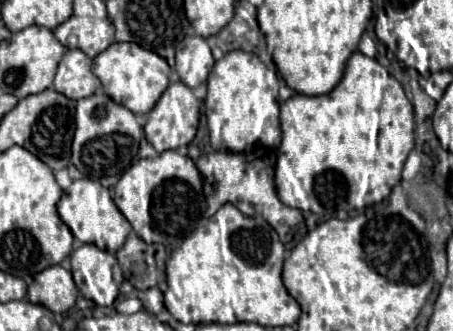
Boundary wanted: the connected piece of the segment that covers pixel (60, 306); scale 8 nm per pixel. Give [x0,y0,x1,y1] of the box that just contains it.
[28,266,78,314]

